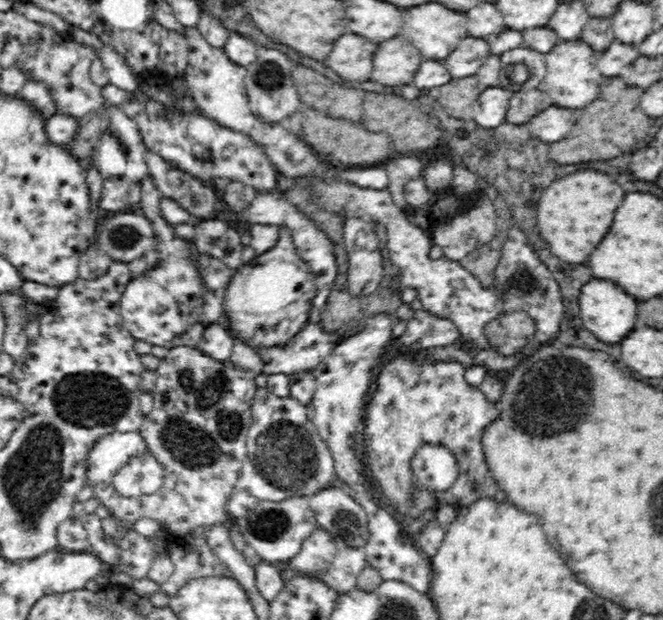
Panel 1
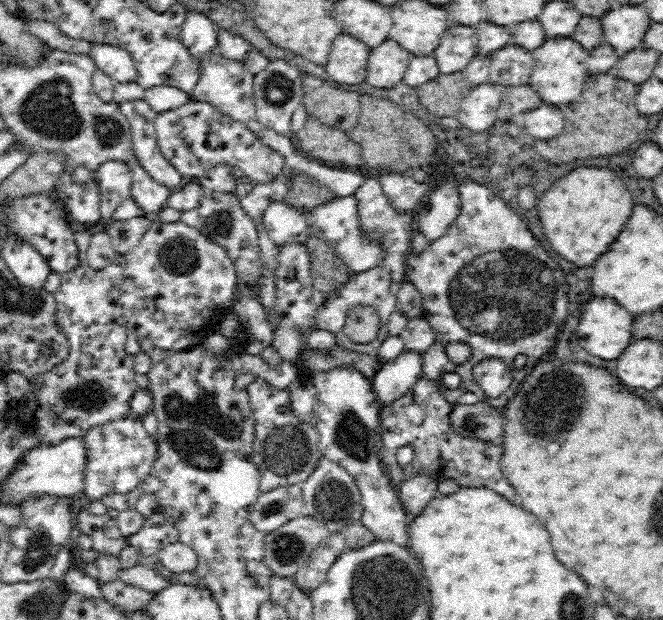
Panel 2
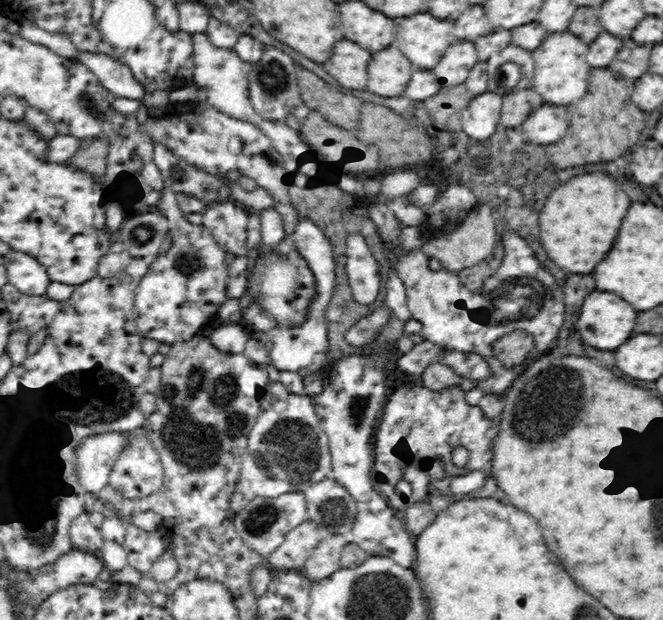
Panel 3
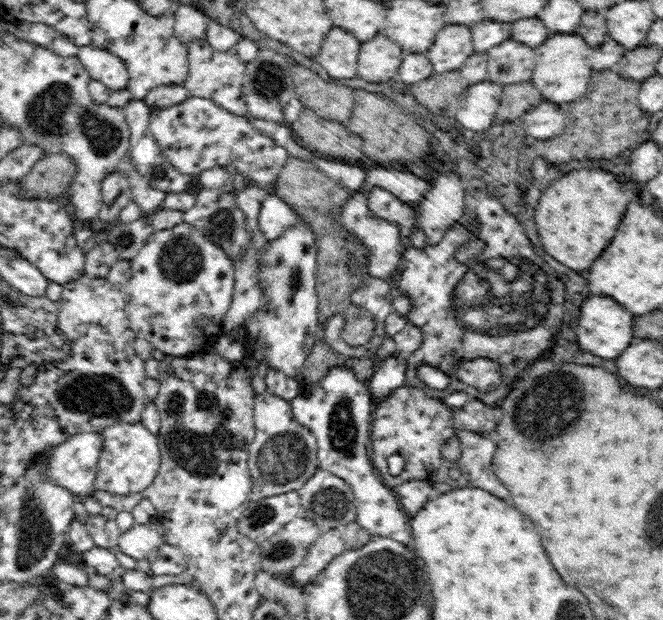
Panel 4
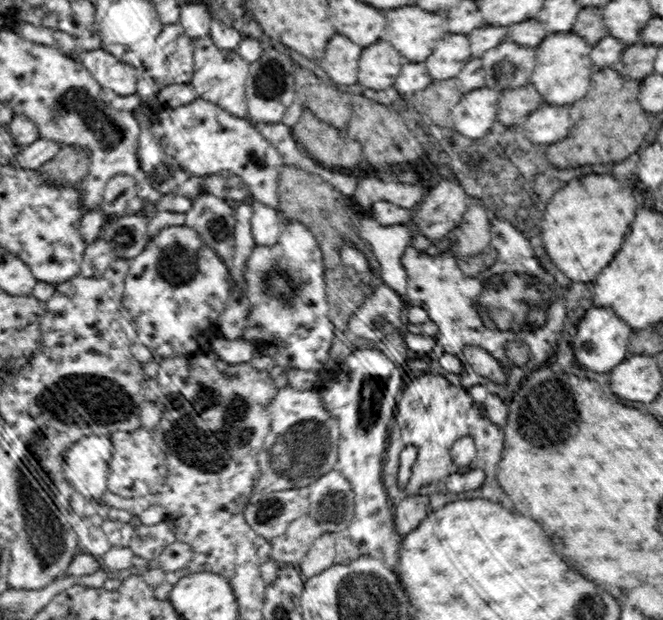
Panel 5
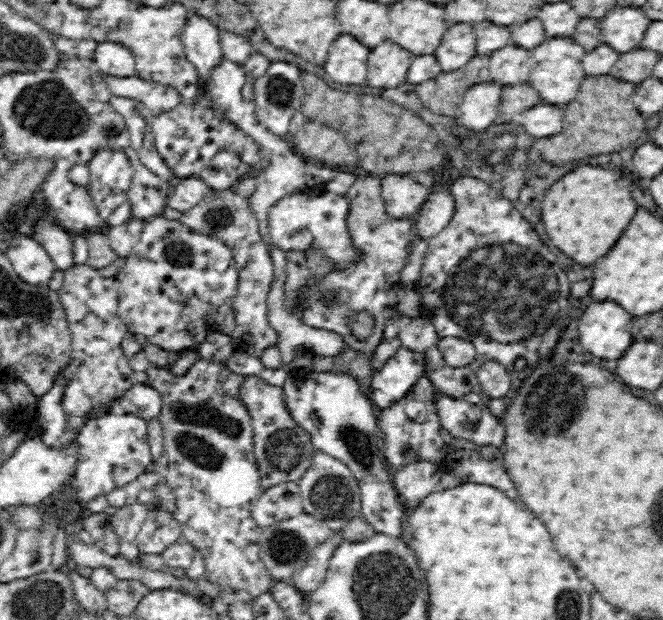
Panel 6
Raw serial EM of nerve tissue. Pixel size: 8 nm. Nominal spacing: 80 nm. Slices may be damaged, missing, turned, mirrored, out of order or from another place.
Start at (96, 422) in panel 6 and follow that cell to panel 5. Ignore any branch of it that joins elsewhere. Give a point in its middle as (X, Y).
(138, 471)

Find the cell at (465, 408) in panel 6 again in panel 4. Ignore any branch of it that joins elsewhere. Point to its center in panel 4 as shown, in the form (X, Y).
(479, 417)

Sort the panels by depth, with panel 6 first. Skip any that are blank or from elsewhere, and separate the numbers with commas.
6, 2, 4, 5, 3, 1

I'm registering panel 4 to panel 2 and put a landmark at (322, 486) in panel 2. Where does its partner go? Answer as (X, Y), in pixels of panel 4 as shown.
(316, 488)

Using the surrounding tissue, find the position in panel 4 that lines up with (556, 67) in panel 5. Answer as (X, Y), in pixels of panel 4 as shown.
(559, 67)

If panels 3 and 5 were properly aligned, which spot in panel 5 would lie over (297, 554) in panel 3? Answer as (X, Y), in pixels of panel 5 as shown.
(298, 549)

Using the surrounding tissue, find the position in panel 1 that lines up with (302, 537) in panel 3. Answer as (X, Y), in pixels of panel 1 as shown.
(316, 544)

